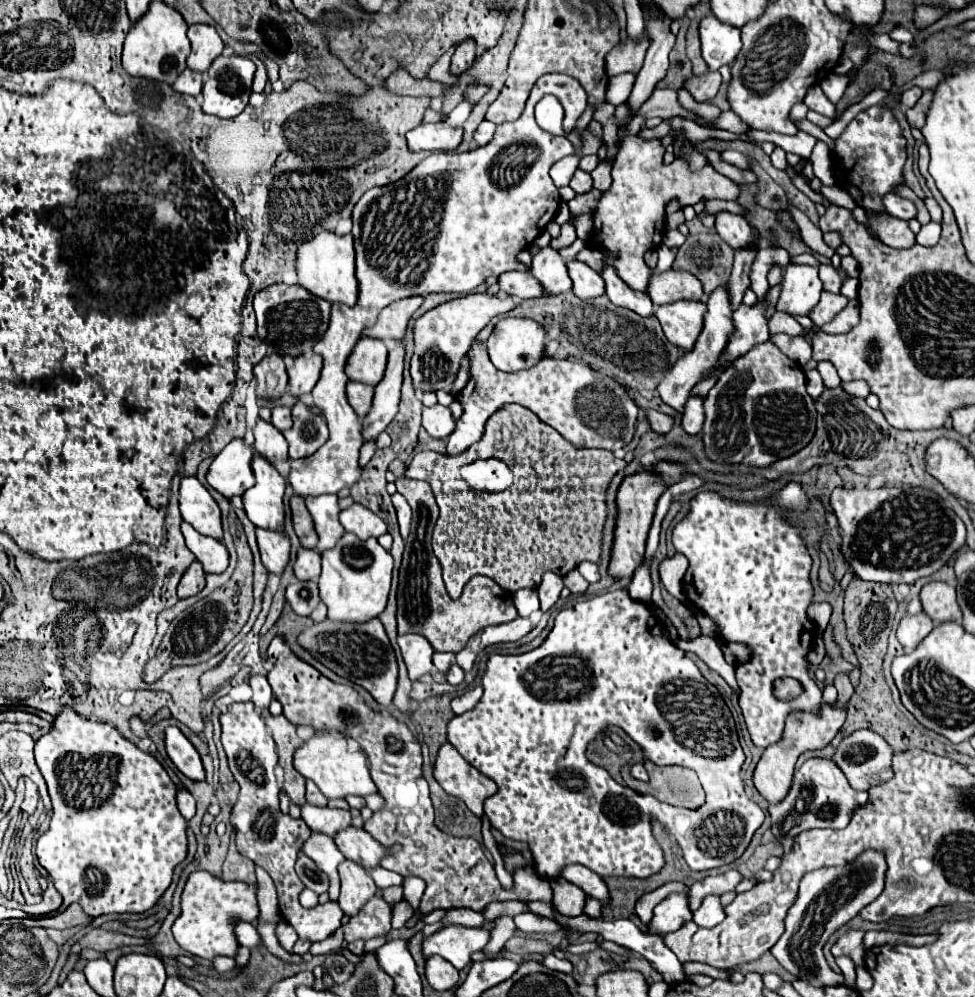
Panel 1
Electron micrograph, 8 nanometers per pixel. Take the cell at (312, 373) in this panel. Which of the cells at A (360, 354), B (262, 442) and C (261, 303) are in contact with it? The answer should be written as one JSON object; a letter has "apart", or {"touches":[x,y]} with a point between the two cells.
{"A":"apart","B":"apart","C":{"touches":[302,354]}}

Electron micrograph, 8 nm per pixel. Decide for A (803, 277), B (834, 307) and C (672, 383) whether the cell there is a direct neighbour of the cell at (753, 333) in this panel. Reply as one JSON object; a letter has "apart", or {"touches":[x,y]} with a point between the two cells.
{"A":{"touches":[778,296]},"B":"apart","C":{"touches":[729,338]}}

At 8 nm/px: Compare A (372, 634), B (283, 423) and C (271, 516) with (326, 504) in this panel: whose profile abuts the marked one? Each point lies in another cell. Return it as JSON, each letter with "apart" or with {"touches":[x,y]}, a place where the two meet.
{"A":"apart","B":"apart","C":"apart"}

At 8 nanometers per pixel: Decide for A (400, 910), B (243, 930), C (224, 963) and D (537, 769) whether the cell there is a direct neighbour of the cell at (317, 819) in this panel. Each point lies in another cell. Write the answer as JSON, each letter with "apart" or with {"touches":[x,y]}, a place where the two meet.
{"A":"apart","B":"apart","C":"apart","D":"apart"}

